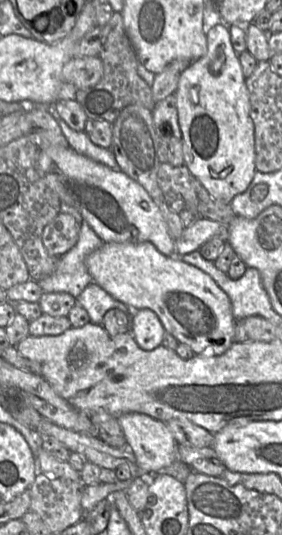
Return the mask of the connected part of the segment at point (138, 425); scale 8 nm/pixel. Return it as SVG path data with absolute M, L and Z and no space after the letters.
M125 413L117 419L126 438L126 447L133 452L136 459L132 466L132 478L147 477L149 480L152 475L159 474L178 459L178 443L164 422L141 413Z

